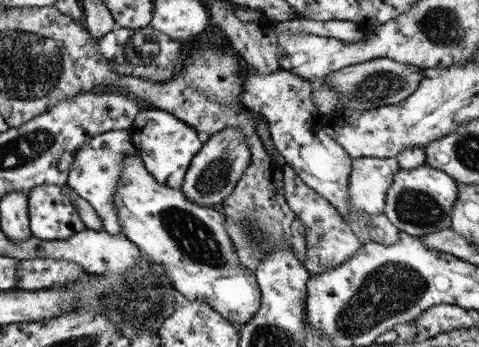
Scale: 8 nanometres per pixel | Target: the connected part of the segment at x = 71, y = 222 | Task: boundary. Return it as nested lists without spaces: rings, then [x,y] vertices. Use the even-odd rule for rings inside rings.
[[[67,183],[64,185],[39,185],[28,192],[32,235],[47,241],[62,240],[86,229],[81,213],[76,208],[76,202],[72,201],[72,197],[70,197],[73,192],[74,190],[70,189]]]

